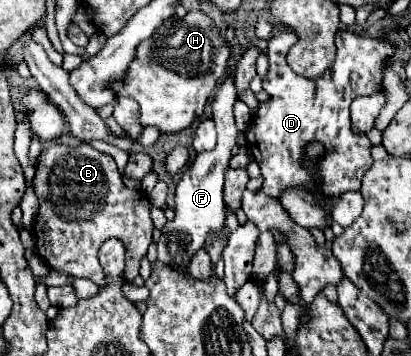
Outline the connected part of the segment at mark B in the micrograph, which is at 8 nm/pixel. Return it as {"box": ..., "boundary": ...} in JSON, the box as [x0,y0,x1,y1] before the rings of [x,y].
{"box":[33,141,153,287],"boundary":[[[49,141],[41,153],[33,183],[37,197],[41,199],[41,209],[33,225],[37,255],[53,271],[85,277],[95,285],[105,287],[105,273],[99,265],[97,251],[109,237],[119,237],[127,251],[123,279],[133,281],[139,275],[139,261],[147,253],[153,233],[149,201],[141,191],[123,185],[111,155],[99,153],[89,145],[65,147]]]}

